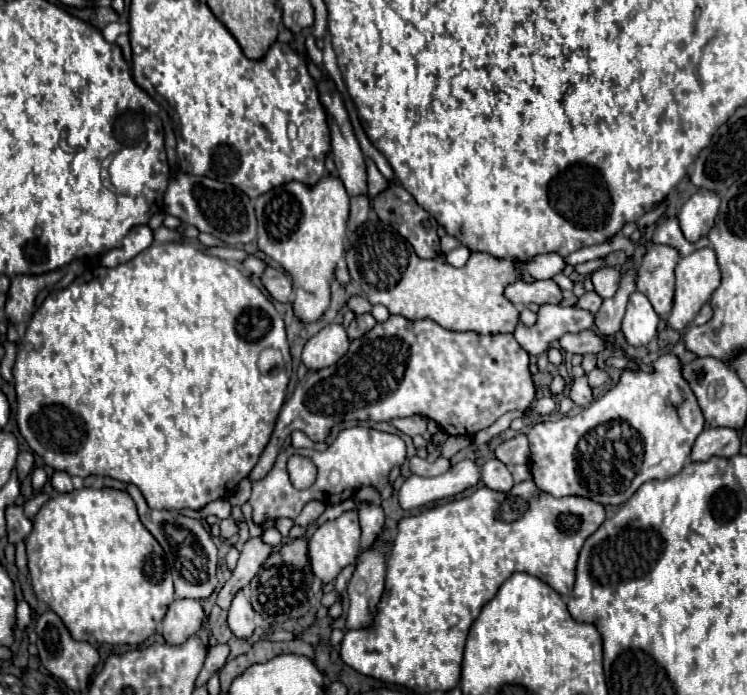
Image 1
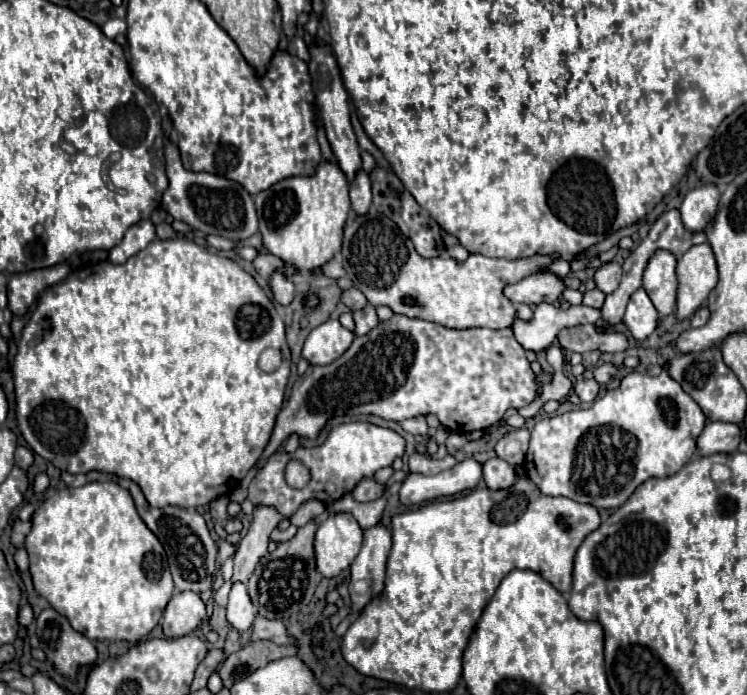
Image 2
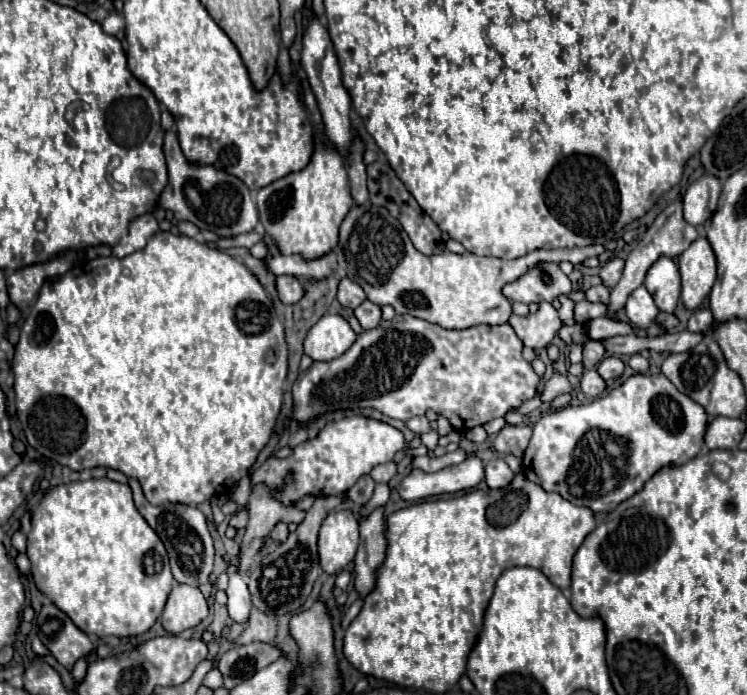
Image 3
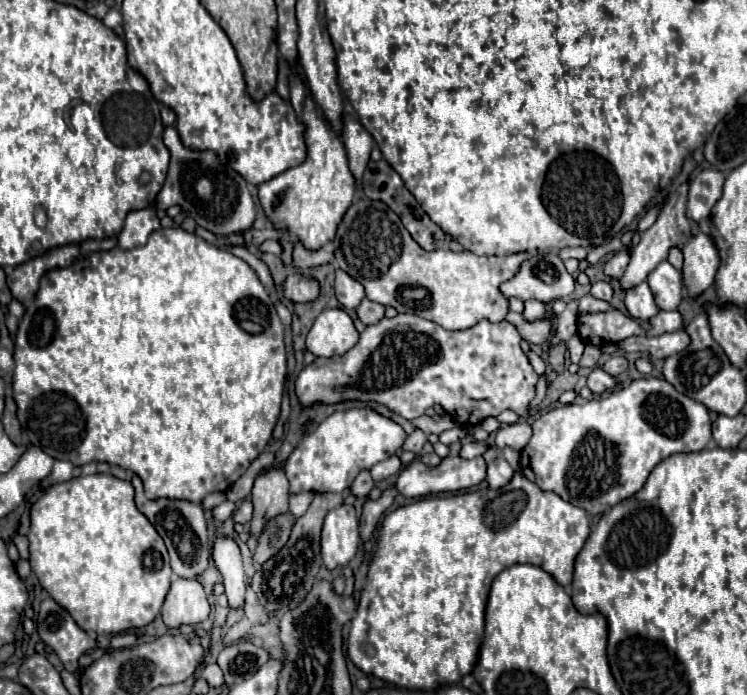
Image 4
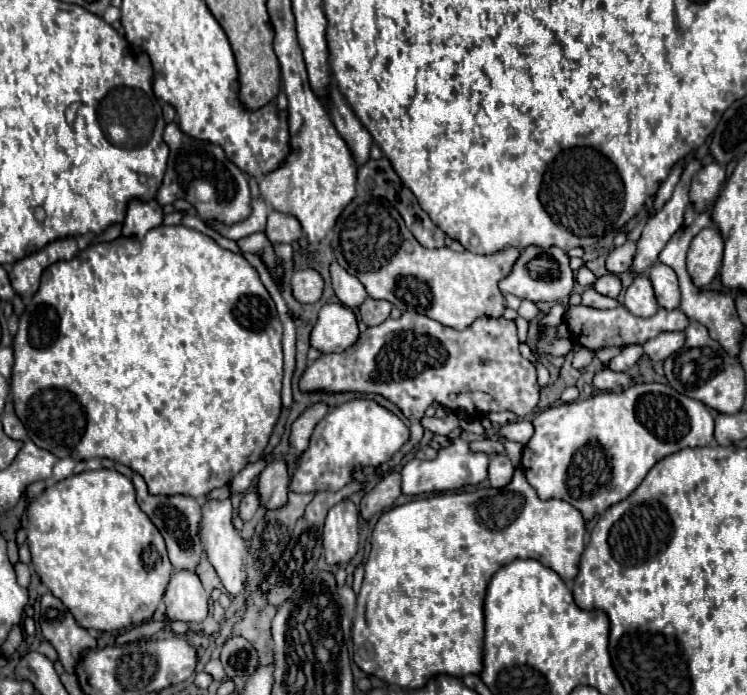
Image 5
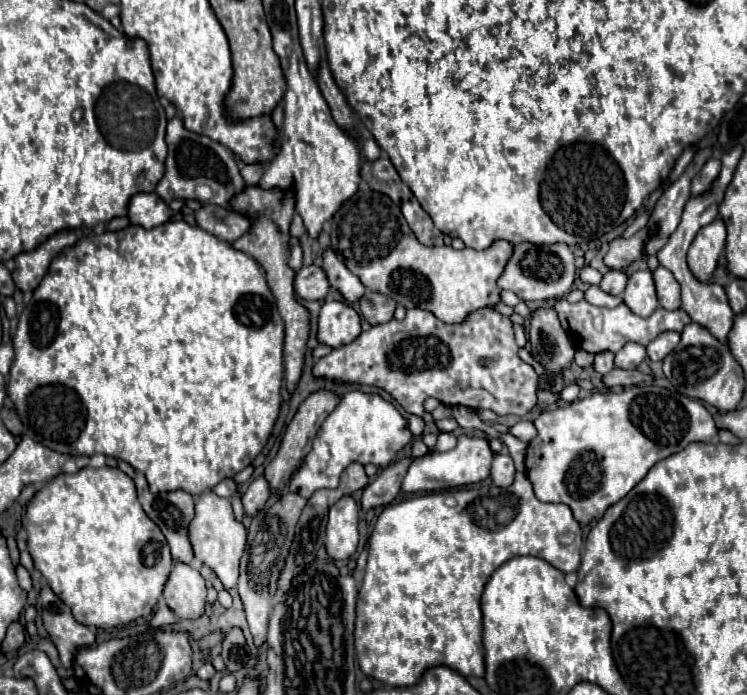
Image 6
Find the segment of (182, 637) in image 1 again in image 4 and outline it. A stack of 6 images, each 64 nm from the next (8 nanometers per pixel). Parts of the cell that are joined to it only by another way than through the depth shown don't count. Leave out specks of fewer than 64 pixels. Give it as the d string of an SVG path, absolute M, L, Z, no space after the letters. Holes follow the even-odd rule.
M174 578L170 592L162 606L162 620L168 628L180 628L182 624L196 626L210 614L210 604L204 588L198 580Z

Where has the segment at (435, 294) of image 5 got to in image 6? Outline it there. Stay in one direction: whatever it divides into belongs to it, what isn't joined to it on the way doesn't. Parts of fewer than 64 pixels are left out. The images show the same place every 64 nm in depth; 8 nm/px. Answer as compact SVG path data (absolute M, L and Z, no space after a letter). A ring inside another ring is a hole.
M358 190L354 198L342 204L338 214L332 218L330 240L332 240L330 248L338 254L338 258L344 260L346 268L352 274L356 274L366 288L396 300L406 310L410 308L428 310L446 324L462 324L470 312L480 308L492 308L500 302L500 288L496 286L496 280L504 272L514 252L510 242L494 242L494 246L480 252L470 248L454 250L452 246L440 246L440 248L422 246L416 240L414 232L408 228L398 206L390 202L390 198L386 198L384 194L372 190Z

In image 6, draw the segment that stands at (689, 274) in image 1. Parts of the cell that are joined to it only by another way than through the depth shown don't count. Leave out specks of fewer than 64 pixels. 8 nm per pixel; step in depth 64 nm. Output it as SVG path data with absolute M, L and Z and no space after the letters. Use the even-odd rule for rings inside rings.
M714 220L704 226L690 244L688 250L688 268L700 280L708 282L718 266L726 242L726 226L722 220Z

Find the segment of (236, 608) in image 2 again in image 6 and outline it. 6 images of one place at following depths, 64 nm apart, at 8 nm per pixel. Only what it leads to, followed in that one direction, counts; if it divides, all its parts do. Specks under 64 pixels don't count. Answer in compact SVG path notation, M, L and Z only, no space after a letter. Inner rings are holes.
M212 490L206 494L196 496L196 518L190 524L190 540L194 542L194 554L196 560L202 564L208 564L216 576L222 580L224 588L236 588L238 586L238 572L240 572L240 558L246 548L246 530L240 522L236 522L232 504L228 498L216 496Z

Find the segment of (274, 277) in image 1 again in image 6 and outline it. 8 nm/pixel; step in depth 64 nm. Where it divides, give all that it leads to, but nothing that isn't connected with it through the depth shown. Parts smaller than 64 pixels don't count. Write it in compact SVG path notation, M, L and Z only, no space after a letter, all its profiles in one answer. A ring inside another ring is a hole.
M306 266L300 268L294 276L294 292L300 300L322 300L330 290L328 278L322 268Z

